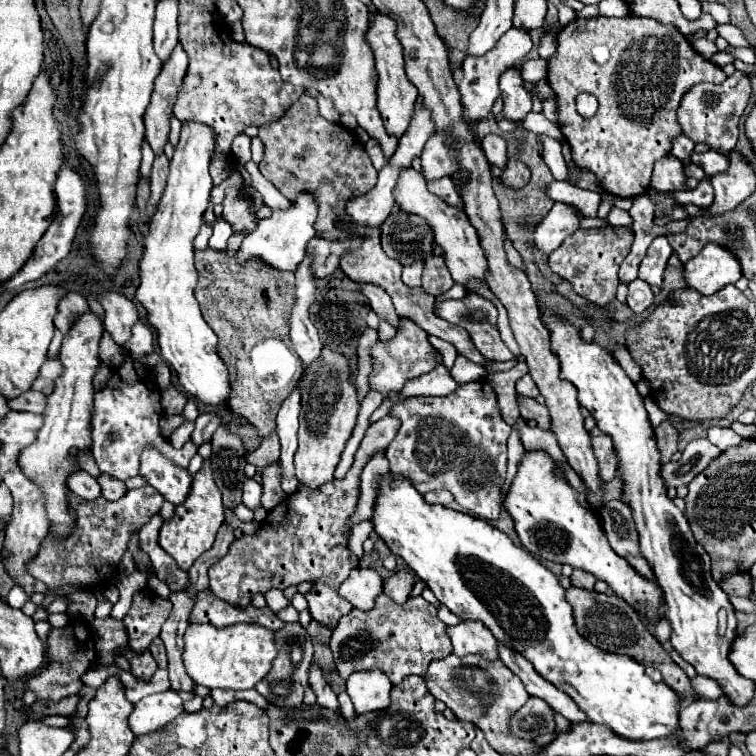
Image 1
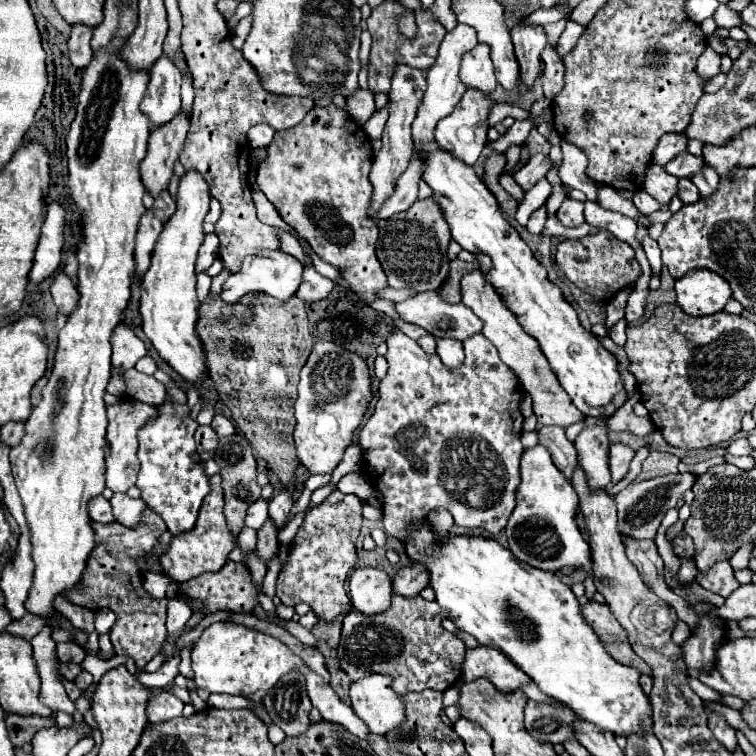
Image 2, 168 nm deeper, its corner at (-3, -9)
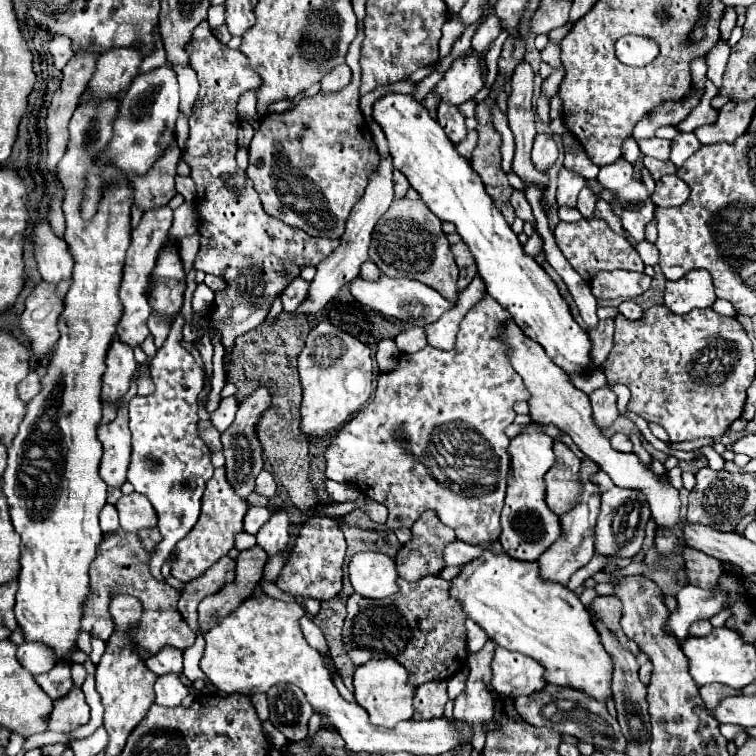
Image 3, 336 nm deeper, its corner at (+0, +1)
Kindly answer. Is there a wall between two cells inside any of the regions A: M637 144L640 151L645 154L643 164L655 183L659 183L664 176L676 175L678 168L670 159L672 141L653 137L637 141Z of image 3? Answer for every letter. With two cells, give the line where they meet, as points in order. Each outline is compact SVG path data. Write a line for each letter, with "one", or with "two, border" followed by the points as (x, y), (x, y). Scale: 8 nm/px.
A: two, border (645, 157), (648, 155), (663, 161), (671, 160)

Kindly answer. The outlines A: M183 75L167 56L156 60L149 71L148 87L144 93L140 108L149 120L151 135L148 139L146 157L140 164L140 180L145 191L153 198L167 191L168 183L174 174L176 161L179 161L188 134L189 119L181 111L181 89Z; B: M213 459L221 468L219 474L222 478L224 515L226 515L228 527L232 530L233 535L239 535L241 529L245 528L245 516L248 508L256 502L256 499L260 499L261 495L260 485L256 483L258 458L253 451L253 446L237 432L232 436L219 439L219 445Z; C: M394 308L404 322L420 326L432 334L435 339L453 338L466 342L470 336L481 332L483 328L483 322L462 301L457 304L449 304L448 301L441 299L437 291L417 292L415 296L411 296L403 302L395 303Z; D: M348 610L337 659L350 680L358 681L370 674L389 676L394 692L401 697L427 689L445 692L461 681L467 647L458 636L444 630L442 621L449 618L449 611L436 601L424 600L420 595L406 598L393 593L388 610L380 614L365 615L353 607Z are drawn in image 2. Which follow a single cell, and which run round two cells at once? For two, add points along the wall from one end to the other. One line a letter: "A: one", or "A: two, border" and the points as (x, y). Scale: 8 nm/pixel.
A: two, border (180, 112), (165, 123), (151, 132)
B: one
C: one
D: one

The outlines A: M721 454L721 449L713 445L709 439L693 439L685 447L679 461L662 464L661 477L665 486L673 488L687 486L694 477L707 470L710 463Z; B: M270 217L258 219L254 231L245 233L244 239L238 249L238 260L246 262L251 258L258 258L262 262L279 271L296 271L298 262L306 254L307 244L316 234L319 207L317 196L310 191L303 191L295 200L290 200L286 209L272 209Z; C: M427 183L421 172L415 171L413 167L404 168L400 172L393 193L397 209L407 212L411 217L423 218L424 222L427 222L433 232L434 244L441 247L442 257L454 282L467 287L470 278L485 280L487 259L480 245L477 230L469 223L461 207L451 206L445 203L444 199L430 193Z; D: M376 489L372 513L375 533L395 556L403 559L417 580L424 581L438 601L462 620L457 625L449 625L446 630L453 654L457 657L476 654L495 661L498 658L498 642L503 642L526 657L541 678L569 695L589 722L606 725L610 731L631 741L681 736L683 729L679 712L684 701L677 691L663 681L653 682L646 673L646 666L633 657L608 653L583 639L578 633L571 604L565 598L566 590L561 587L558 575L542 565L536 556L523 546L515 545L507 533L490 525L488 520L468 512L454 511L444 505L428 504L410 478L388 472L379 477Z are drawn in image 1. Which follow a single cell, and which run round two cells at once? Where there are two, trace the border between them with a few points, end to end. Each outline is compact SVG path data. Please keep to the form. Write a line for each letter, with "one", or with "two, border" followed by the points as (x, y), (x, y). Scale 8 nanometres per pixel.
A: one
B: one
C: one
D: two, border (462, 620), (471, 618), (481, 621), (498, 641)

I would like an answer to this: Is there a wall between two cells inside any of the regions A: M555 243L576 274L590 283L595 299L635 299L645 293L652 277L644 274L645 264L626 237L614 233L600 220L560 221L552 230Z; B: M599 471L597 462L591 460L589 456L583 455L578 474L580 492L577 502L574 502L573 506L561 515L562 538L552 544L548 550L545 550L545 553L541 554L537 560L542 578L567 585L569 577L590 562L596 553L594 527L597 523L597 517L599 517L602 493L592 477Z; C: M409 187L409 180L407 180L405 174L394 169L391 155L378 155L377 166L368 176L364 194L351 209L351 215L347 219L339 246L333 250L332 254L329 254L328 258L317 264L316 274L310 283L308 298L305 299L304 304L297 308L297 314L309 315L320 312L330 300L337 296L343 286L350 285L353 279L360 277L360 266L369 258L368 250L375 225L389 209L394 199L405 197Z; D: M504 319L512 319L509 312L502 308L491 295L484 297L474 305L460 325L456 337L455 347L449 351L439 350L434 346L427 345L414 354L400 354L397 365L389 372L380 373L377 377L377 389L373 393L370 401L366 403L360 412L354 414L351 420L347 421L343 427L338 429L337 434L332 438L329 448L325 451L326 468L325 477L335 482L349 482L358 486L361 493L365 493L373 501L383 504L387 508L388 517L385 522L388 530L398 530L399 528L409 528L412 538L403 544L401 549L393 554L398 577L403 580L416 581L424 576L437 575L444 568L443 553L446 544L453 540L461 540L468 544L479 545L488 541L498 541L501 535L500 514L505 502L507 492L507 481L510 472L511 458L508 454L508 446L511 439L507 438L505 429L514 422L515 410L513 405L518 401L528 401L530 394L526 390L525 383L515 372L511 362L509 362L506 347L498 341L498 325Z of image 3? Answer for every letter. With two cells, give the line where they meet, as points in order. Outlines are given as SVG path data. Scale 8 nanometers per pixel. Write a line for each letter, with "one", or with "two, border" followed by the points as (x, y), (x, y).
A: two, border (642, 273), (622, 268), (602, 270), (590, 282)
B: one
C: two, border (394, 169), (392, 171), (392, 180), (395, 198)
D: two, border (410, 528), (415, 520), (429, 508), (452, 530), (456, 538)

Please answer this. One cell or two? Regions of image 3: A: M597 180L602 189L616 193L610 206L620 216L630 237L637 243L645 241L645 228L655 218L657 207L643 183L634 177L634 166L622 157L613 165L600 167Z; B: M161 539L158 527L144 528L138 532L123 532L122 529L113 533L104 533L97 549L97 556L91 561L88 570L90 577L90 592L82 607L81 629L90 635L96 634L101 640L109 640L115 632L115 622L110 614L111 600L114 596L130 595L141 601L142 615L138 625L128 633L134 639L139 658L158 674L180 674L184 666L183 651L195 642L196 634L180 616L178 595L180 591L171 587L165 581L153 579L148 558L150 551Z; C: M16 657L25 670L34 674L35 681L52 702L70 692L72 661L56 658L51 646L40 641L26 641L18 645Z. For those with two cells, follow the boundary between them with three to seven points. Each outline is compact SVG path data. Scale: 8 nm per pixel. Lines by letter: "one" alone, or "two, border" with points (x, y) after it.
A: one
B: two, border (182, 651), (178, 647), (165, 644), (144, 660)
C: two, border (58, 659), (48, 671), (34, 675)

